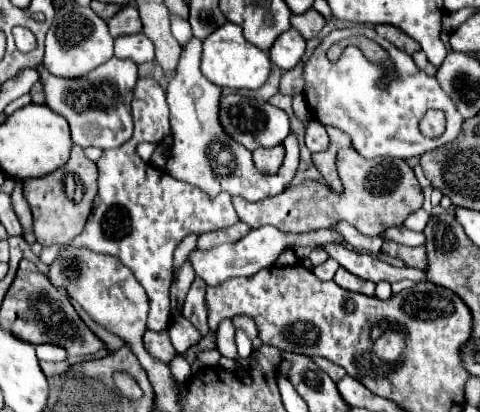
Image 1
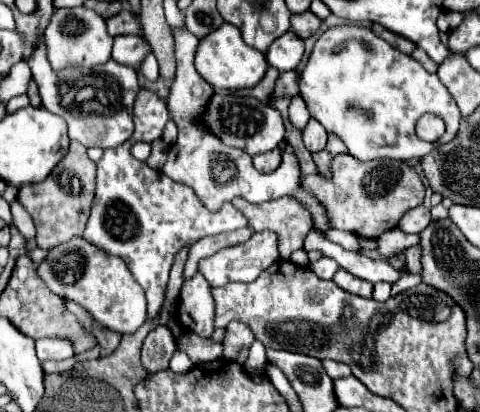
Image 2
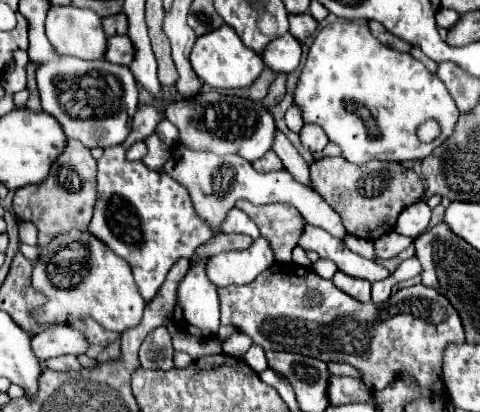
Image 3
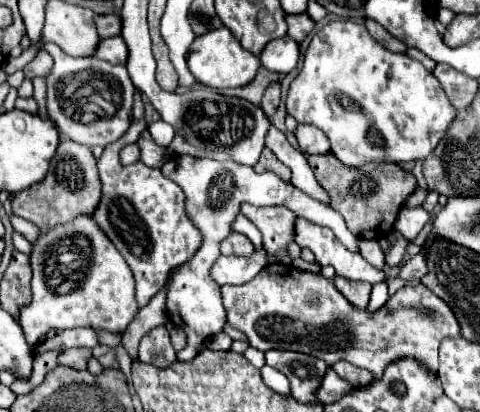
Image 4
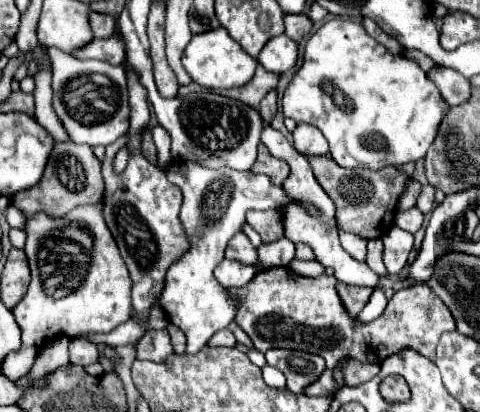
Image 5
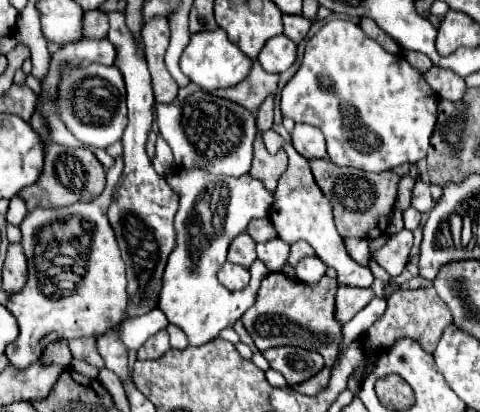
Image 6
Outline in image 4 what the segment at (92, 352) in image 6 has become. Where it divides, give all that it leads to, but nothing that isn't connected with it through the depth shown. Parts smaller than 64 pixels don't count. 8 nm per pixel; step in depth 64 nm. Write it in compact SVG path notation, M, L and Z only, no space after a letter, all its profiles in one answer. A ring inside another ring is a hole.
M72 348L72 350L66 350L66 352L62 352L58 356L58 364L70 366L74 370L84 370L88 358L90 358L90 350L88 348Z

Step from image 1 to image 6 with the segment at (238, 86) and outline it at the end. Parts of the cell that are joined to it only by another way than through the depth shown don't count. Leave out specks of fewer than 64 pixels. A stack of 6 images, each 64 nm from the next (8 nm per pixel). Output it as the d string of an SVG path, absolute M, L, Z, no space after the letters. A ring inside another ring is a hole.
M216 28L216 30L192 34L190 44L186 46L180 58L180 68L194 84L198 84L206 92L212 92L218 88L230 88L234 84L240 84L250 74L252 60L234 42L228 40L222 28Z

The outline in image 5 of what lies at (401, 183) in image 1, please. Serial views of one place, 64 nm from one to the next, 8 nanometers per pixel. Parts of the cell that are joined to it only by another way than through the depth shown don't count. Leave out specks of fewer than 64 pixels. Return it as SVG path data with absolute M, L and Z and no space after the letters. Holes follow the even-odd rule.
M312 156L308 160L312 164L312 172L316 180L326 190L326 194L334 200L336 220L340 220L340 226L346 232L370 240L382 236L382 220L384 220L384 232L392 228L398 198L402 196L410 176L398 172L394 166L370 170L370 168L342 168L330 156ZM272 208L272 210L258 210L258 212L248 212L246 222L260 232L264 244L276 242L284 238L284 216L282 210Z

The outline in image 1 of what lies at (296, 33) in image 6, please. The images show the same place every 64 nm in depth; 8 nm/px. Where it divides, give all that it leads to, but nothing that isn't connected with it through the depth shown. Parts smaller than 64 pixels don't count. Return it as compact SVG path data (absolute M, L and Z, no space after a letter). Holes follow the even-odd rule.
M310 8L310 10L304 12L304 14L292 16L292 26L296 26L298 32L300 32L306 40L318 36L318 32L324 28L324 24L326 24L326 18L324 18L320 12L316 12L314 8Z

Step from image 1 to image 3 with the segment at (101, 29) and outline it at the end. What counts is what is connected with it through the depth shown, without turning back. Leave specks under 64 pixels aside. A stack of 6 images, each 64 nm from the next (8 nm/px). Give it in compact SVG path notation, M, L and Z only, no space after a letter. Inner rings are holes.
M50 6L46 18L46 36L60 56L76 56L82 60L104 60L108 38L102 30L102 18L86 8L76 6Z

